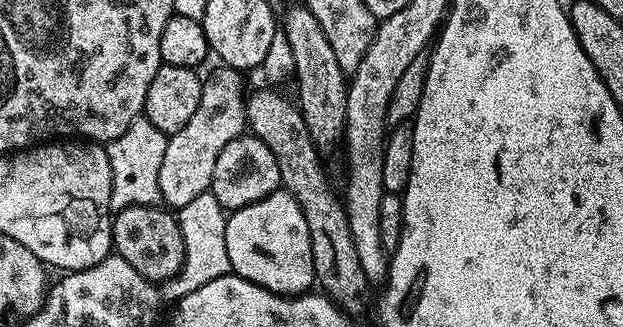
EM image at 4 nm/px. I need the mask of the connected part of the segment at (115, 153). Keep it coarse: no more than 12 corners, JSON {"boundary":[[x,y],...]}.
{"boundary":[[136,118],[107,146],[110,206],[161,200],[169,134]]}

